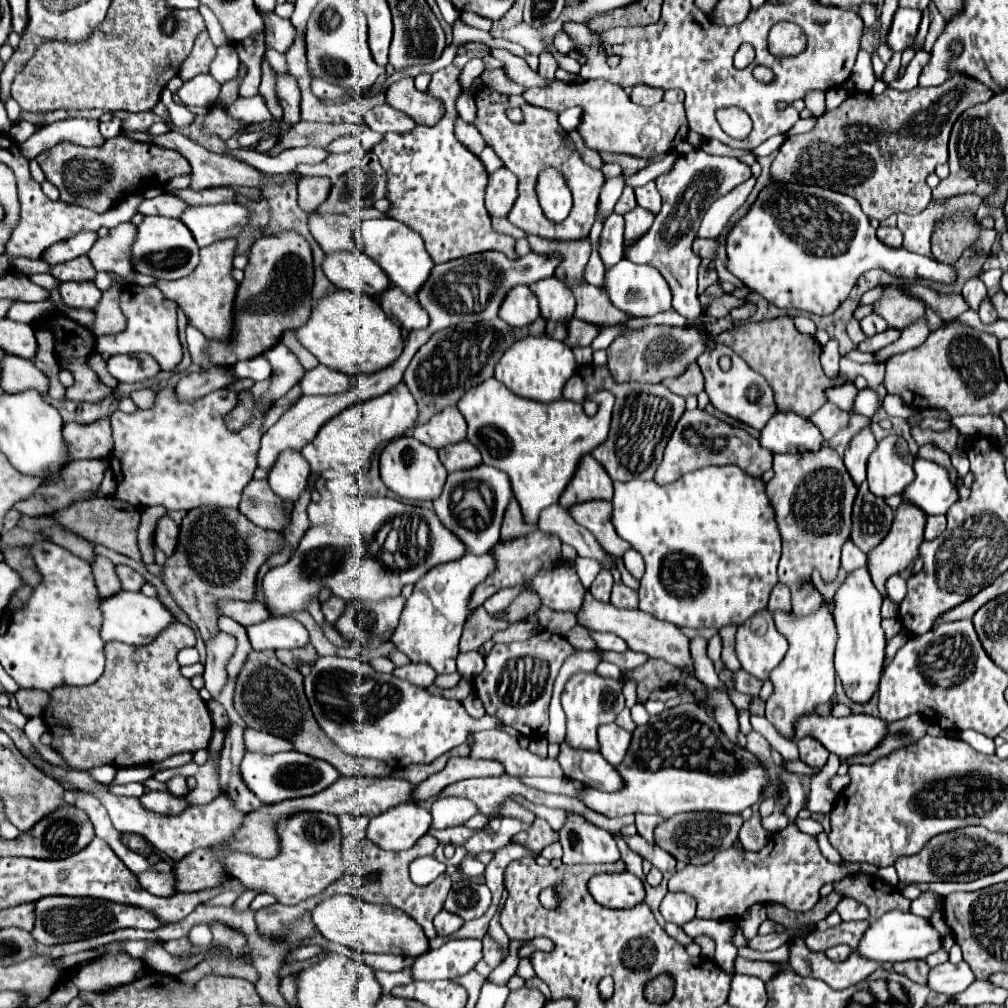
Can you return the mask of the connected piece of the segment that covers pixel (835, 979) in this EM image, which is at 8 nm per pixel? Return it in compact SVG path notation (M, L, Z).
M797 938L791 944L791 968L799 976L819 978L825 984L829 984L833 990L843 990L865 980L869 974L881 968L881 962L867 960L857 952L853 952L843 962L831 962L825 956L825 952L807 950L805 942Z

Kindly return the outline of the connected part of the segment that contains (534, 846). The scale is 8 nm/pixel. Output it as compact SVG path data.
M539 818L531 824L529 830L519 832L519 834L515 834L515 838L511 838L511 842L529 848L535 854L541 854L541 850L545 846L549 846L549 844L553 844L557 840L559 840L559 834L555 830L551 830L547 820L539 820Z

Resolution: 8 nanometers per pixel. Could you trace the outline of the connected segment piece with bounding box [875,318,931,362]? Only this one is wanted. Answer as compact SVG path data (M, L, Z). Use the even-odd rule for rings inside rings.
M921 318L919 322L911 324L907 330L901 332L901 338L893 344L889 344L887 348L879 350L875 356L879 362L885 362L889 360L895 352L905 352L905 350L911 350L911 348L917 348L919 344L923 344L927 340L927 336L931 334L929 330L929 324L927 324L927 318Z

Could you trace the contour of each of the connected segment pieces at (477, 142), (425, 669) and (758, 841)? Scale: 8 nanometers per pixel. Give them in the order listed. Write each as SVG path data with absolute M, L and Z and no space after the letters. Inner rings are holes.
M461 118L455 120L455 136L470 152L479 156L485 147L485 141L479 130L467 122L463 122Z
M411 662L403 668L395 668L391 674L397 678L403 678L415 686L421 686L421 688L429 688L437 676L437 672L431 670L431 666L427 666L423 662Z
M753 814L749 820L743 822L741 832L739 832L739 840L745 850L755 850L755 852L761 850L767 844L767 838L769 838L769 832L761 826L759 814Z

